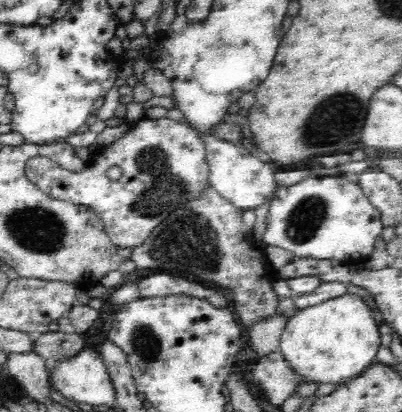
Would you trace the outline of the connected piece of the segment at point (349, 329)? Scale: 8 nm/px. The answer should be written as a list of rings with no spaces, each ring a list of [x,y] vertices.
[[[346,293],[321,305],[301,309],[284,326],[279,354],[296,378],[312,385],[340,386],[361,375],[372,362],[380,345],[371,305],[358,293]]]

